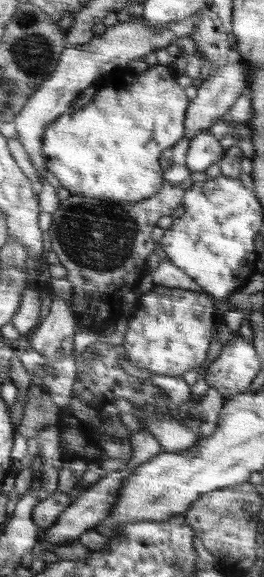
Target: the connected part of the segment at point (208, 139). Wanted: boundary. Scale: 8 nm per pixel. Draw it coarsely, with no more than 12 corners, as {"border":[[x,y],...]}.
{"border":[[210,132],[190,139],[187,169],[206,170],[227,149]]}

